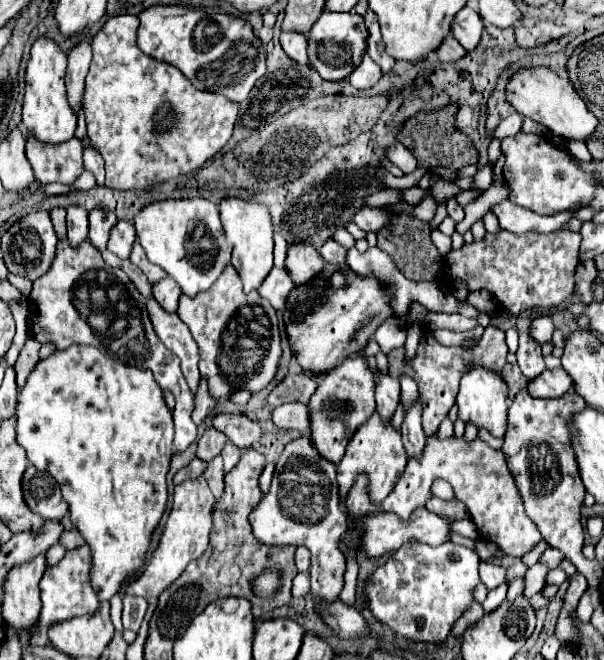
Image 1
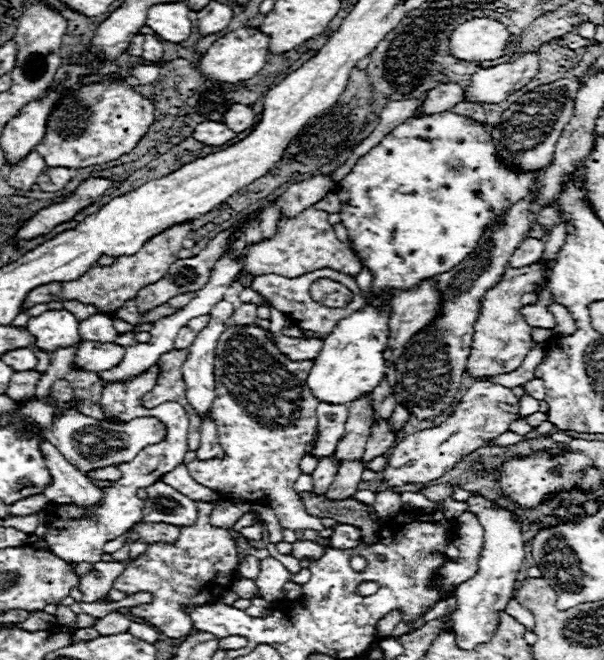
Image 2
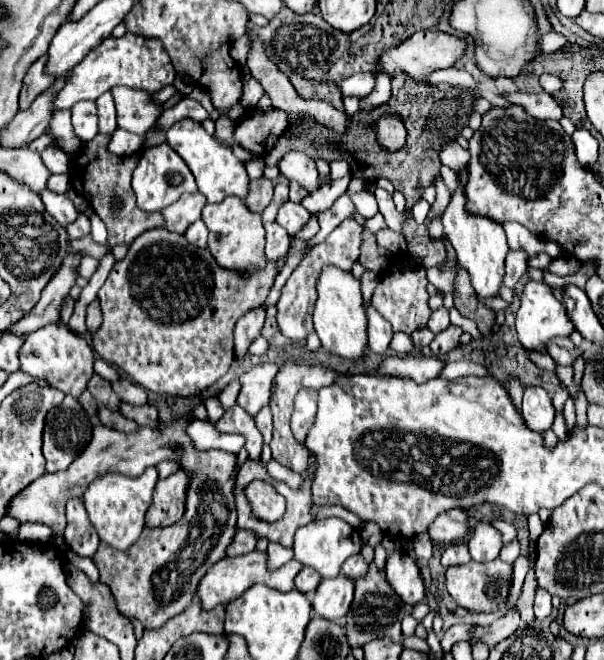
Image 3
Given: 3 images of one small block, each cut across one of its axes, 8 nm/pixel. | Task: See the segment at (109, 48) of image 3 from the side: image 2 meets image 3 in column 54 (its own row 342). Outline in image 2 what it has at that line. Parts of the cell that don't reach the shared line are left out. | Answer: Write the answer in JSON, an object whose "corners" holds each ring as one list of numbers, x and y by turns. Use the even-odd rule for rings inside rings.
{"corners":[[94,314,86,320,82,320,78,324,78,334,82,340,90,340,90,342,114,342,114,338,118,336,118,332,112,326,112,318,104,316,104,314]]}

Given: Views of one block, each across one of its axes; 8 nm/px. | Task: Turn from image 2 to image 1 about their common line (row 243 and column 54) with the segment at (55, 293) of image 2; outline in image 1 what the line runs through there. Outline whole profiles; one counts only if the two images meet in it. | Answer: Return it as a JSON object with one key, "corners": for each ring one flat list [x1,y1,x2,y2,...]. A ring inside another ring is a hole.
{"corners":[[28,138,26,154,36,180,40,180,42,184,60,182,64,186,72,186,84,172,82,144,78,138,72,138,70,142,58,146,42,144,34,138]]}

